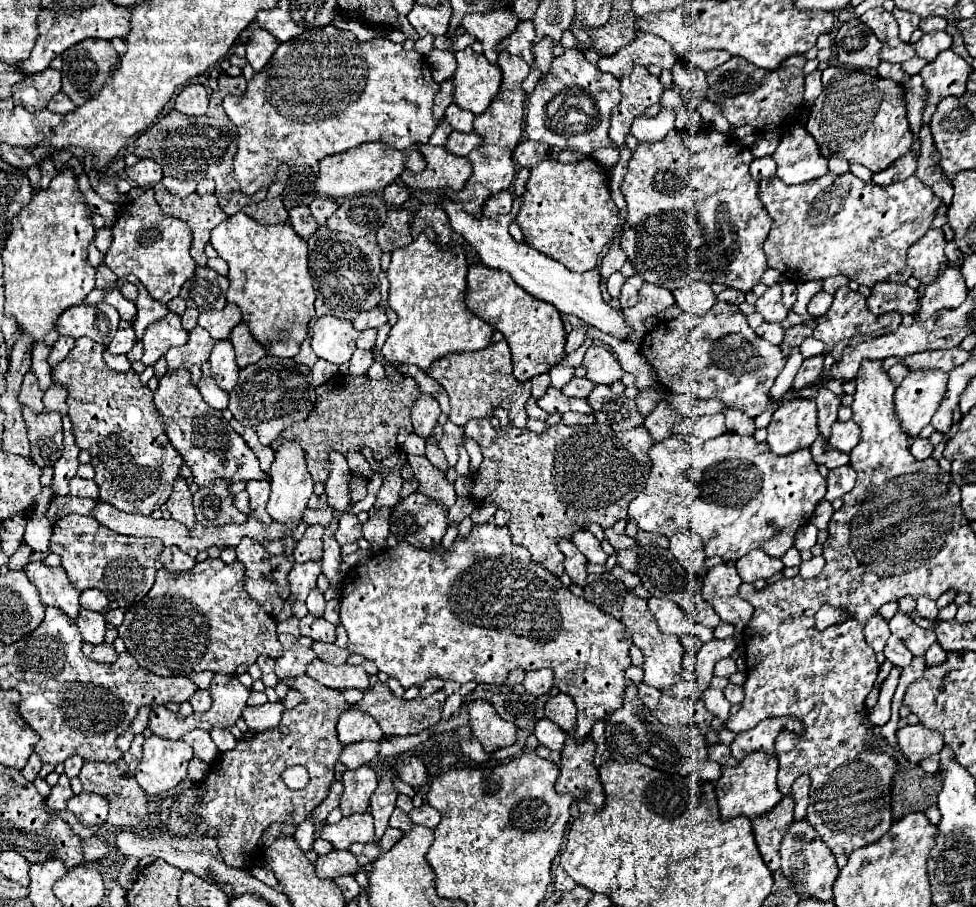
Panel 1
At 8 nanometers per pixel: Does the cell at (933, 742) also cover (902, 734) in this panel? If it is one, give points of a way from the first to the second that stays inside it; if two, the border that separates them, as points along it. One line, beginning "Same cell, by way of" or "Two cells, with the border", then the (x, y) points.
Same cell, by way of (919, 730)

